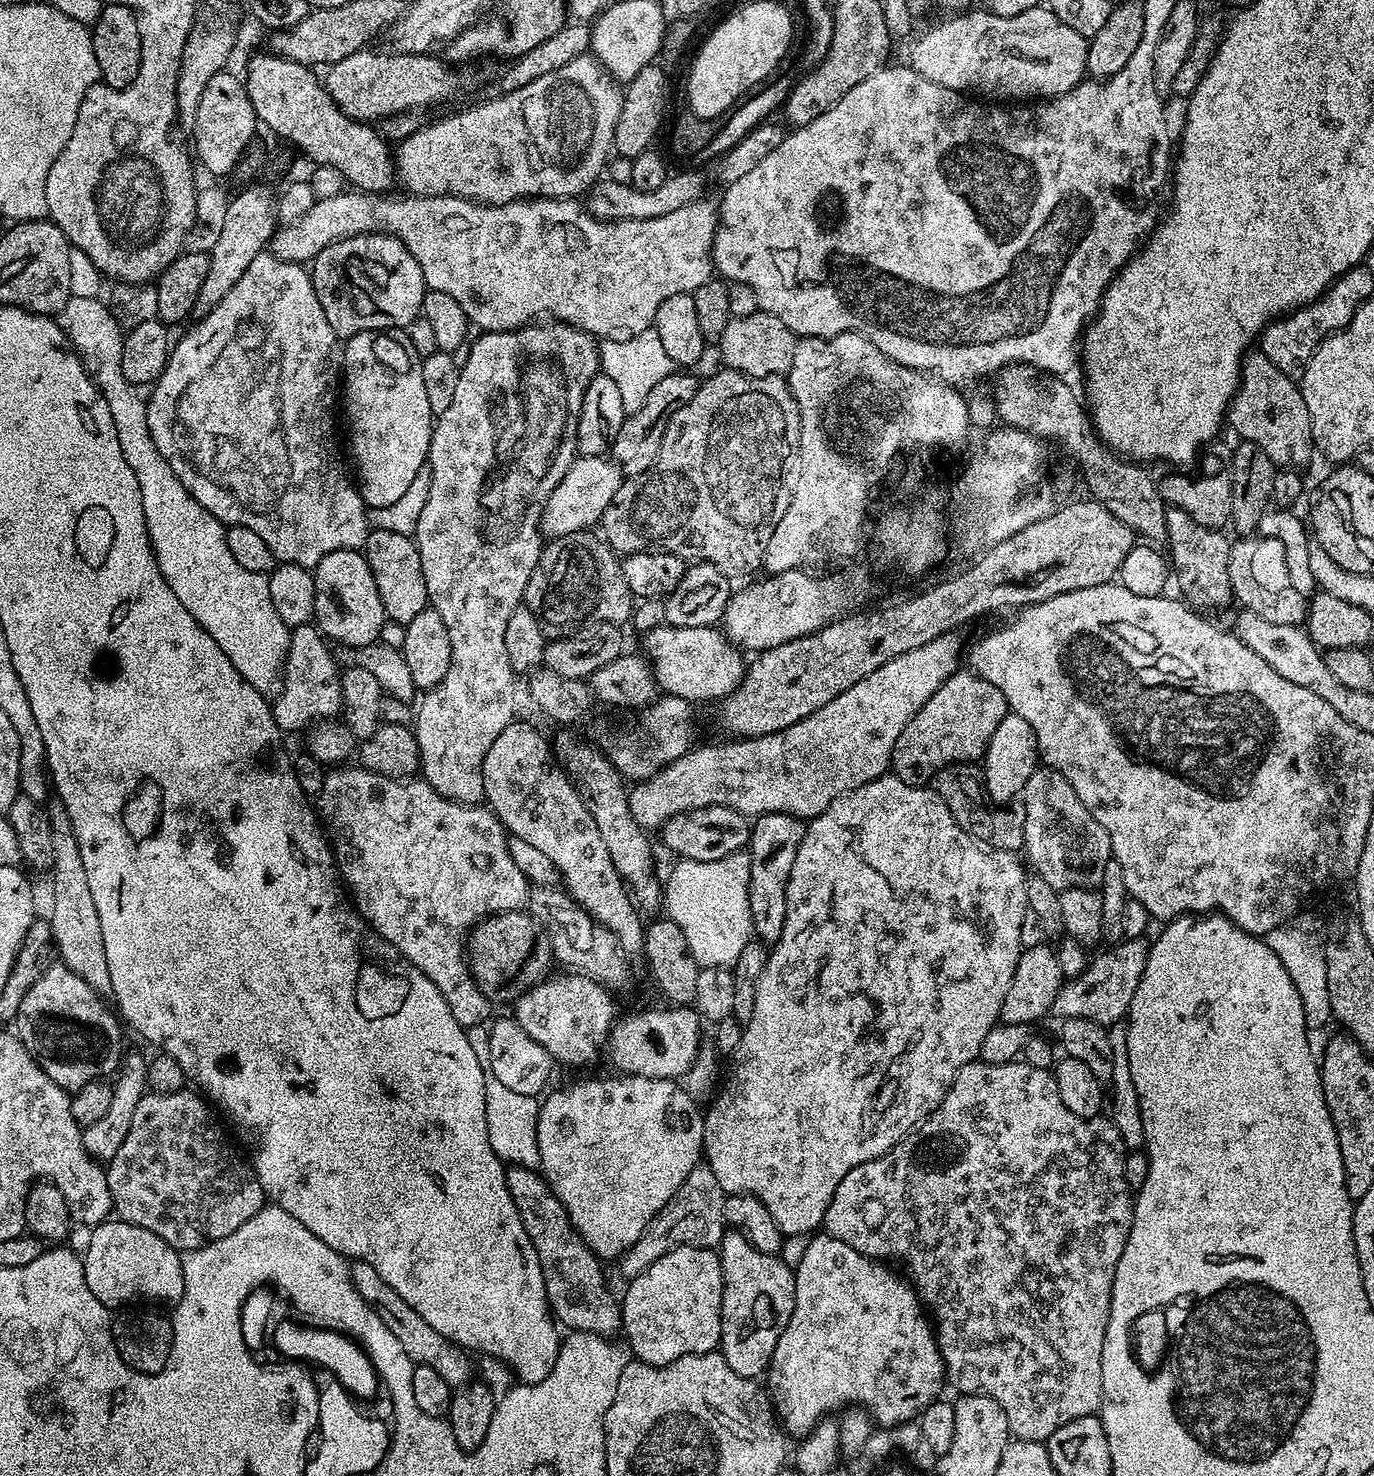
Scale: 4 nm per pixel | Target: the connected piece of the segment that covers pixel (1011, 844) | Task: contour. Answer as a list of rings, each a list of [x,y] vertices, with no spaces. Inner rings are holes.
[[[971,763],[946,766],[932,777],[931,787],[938,794],[938,798],[946,802],[946,810],[950,810],[954,822],[962,826],[962,830],[969,832],[975,840],[1003,852],[1019,853],[1024,847],[1026,834],[1026,810],[1023,803],[1016,802],[1011,806],[995,804],[988,799],[981,773],[972,768],[975,767]]]

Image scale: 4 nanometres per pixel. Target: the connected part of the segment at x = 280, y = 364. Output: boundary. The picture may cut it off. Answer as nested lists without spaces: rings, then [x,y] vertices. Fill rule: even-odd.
[[[268,250],[260,252],[258,258],[254,258],[254,262],[250,262],[250,266],[246,266],[246,274],[242,274],[242,278],[238,278],[238,282],[234,282],[230,294],[226,294],[226,298],[222,298],[222,302],[218,302],[218,306],[214,306],[214,310],[210,310],[210,314],[201,316],[195,321],[196,334],[194,336],[196,336],[196,342],[204,340],[204,348],[210,348],[208,360],[218,352],[216,346],[226,342],[234,334],[234,330],[242,324],[252,326],[252,328],[248,328],[250,334],[254,332],[254,340],[252,340],[254,344],[250,344],[250,348],[256,348],[256,352],[250,352],[250,360],[244,360],[240,364],[238,374],[232,376],[230,380],[226,380],[224,396],[216,398],[216,402],[212,406],[204,406],[204,490],[194,490],[194,494],[198,494],[197,501],[202,506],[206,506],[206,510],[210,510],[210,514],[214,514],[214,518],[218,518],[221,524],[225,526],[237,524],[254,530],[254,534],[261,536],[262,542],[266,542],[266,546],[270,546],[277,561],[297,564],[312,570],[315,569],[318,562],[322,562],[322,558],[326,558],[326,554],[334,554],[334,550],[363,549],[370,531],[369,509],[366,507],[364,499],[360,497],[359,487],[354,483],[350,472],[350,477],[348,477],[348,472],[344,469],[344,456],[340,453],[339,442],[336,441],[336,412],[338,416],[338,393],[342,388],[342,365],[344,362],[342,340],[332,329],[330,322],[326,322],[326,313],[322,310],[322,302],[318,302],[318,294],[312,285],[309,269],[304,264],[295,264],[289,260],[278,258]],[[256,338],[258,340],[274,338],[274,342],[272,342],[272,346],[260,348]]]

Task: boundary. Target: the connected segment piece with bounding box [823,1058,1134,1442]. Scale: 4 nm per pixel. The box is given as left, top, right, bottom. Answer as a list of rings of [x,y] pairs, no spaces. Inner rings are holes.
[[[977,1058],[958,1070],[940,1105],[921,1124],[896,1141],[889,1152],[862,1166],[854,1166],[854,1170],[838,1182],[838,1190],[834,1190],[834,1198],[824,1215],[823,1227],[827,1235],[846,1242],[846,1246],[854,1246],[854,1250],[873,1260],[888,1258],[884,1256],[905,1260],[912,1271],[911,1283],[934,1321],[936,1344],[944,1360],[947,1383],[951,1387],[953,1384],[957,1393],[965,1396],[994,1398],[998,1406],[1002,1406],[1009,1433],[1015,1439],[1046,1442],[1058,1426],[1066,1426],[1066,1422],[1074,1422],[1074,1418],[1097,1415],[1100,1411],[1102,1346],[1110,1318],[1114,1270],[1118,1270],[1118,1258],[1122,1258],[1122,1250],[1126,1250],[1126,1238],[1132,1225],[1134,1192],[1123,1177],[1125,1155],[1124,1143],[1111,1119],[1085,1118],[1066,1110],[1058,1094],[1056,1077],[1049,1069],[1028,1065],[1023,1058],[1008,1064],[988,1064]]]

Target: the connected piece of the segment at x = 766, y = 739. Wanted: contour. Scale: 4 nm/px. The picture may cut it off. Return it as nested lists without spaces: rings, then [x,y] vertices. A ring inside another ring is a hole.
[[[959,631],[947,632],[926,646],[917,646],[890,658],[874,674],[866,674],[862,682],[854,682],[850,690],[842,690],[838,698],[826,702],[822,710],[814,710],[802,722],[790,726],[784,732],[775,732],[769,736],[751,738],[732,738],[729,744],[708,744],[705,748],[693,747],[684,756],[670,762],[658,774],[648,780],[641,780],[631,785],[628,794],[630,814],[645,830],[659,830],[666,821],[680,812],[698,810],[713,804],[738,810],[743,816],[755,818],[771,812],[785,812],[799,816],[807,822],[830,806],[840,796],[866,786],[874,778],[885,775],[892,763],[892,751],[898,742],[898,734],[906,730],[906,722],[930,702],[930,698],[961,667],[962,657],[966,652],[966,640],[960,637]]]

